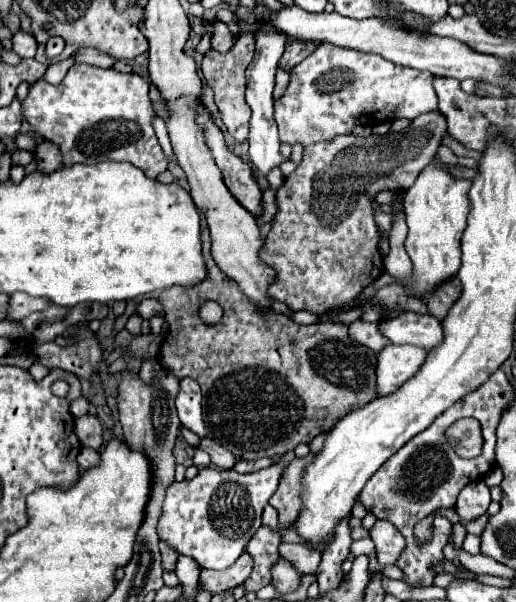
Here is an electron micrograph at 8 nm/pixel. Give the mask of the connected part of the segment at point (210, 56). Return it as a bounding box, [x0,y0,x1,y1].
[201,33,255,143]

